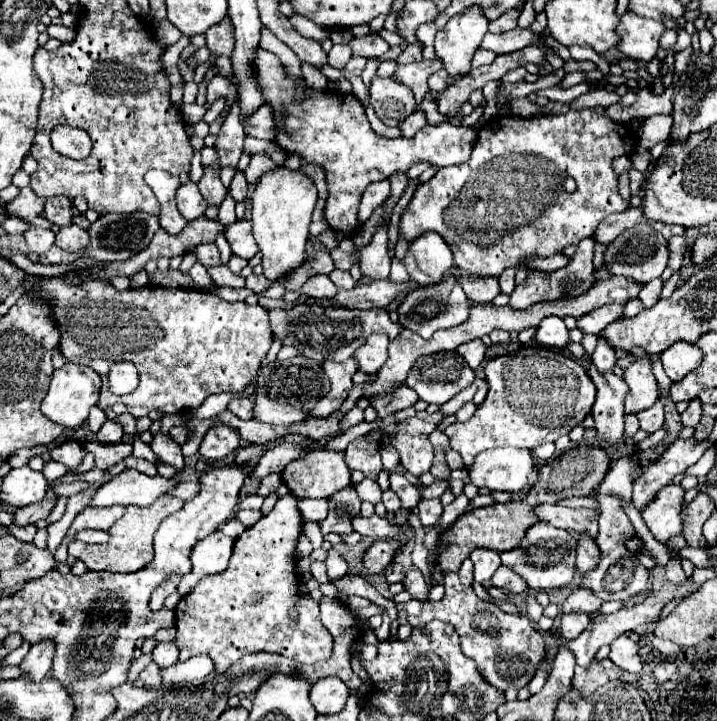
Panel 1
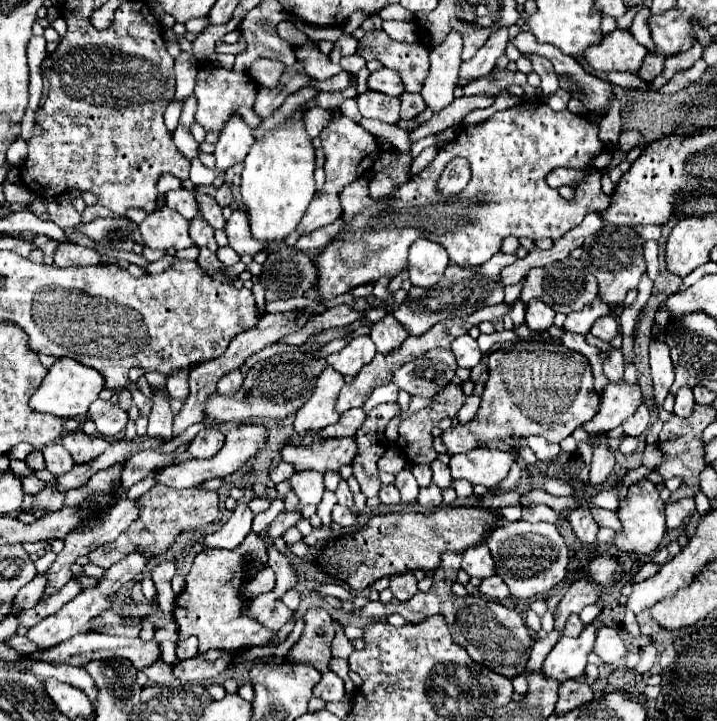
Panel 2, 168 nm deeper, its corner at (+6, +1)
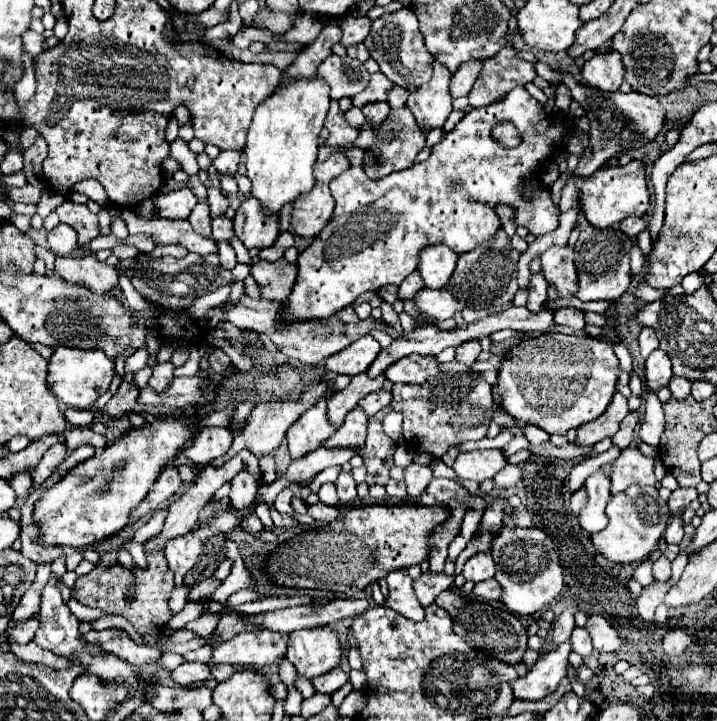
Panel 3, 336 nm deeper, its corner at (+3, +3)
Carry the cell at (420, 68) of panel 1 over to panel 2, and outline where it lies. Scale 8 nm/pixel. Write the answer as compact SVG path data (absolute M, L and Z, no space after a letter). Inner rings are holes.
M379 69L369 75L367 89L385 93L391 97L399 97L403 93L403 83L401 83L401 77L393 69Z

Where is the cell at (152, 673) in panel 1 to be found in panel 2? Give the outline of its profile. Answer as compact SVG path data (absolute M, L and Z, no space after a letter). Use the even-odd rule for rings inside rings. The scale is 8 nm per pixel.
M157 661L149 667L143 669L143 673L149 677L151 683L155 685L167 685L167 687L175 687L179 685L179 681L173 677L173 665L165 663L165 661Z

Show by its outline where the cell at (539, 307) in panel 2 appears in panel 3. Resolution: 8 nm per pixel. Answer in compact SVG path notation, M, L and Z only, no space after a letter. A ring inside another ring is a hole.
M542 273L530 277L530 287L528 287L528 303L526 307L534 313L546 309L546 299L548 299L548 283L542 277Z

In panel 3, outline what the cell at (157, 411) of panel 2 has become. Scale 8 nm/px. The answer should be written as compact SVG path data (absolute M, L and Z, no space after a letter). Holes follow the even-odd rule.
M172 363L156 365L156 367L154 367L154 373L152 373L150 381L148 381L148 385L150 385L156 393L162 393L162 391L172 383L172 379L174 379L172 371L174 371L174 365L172 365Z

